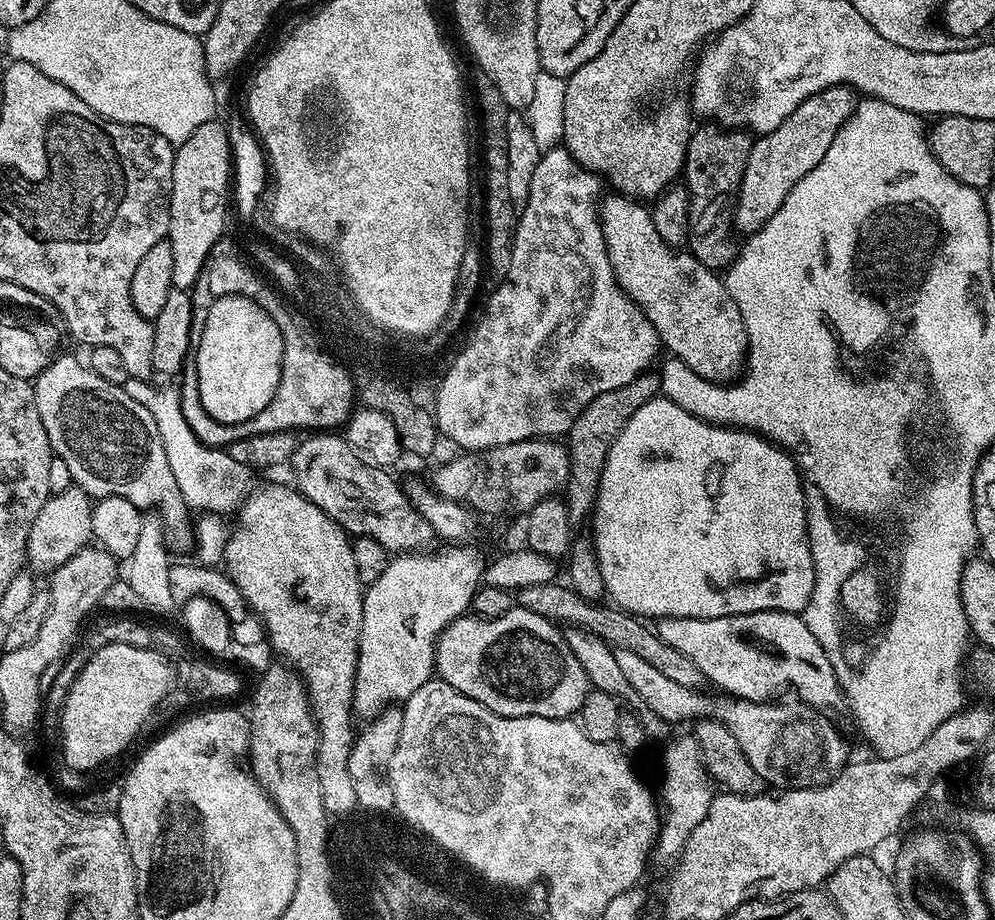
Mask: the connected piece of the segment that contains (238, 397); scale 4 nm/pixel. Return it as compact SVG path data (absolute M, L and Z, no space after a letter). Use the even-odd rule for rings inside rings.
M228 295L214 301L206 314L206 327L202 329L202 342L198 342L198 346L194 349L196 369L198 370L198 394L200 395L200 406L203 412L210 418L214 418L217 424L242 424L264 410L267 403L274 398L275 391L278 390L280 368L283 362L283 344L284 336L279 333L279 328L275 325L273 318L255 300L250 297Z

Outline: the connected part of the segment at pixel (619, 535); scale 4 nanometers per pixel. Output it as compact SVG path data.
M663 398L652 399L638 408L622 430L614 438L605 458L601 471L600 489L596 504L592 509L590 539L600 560L602 582L605 593L617 608L631 612L641 618L663 618L681 616L682 618L722 618L734 614L751 612L795 612L803 613L808 605L810 594L814 590L816 571L812 547L808 541L808 504L806 503L806 484L796 461L778 444L746 432L739 428L730 428L719 424L707 424L694 414L682 410L674 402Z

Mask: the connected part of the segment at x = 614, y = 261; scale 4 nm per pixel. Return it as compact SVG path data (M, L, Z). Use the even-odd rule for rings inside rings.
M623 194L614 196L608 205L605 203L599 209L598 215L604 231L610 266L614 270L620 289L635 304L639 304L641 310L646 314L646 318L654 326L661 345L665 349L669 348L673 352L669 353L685 369L707 380L735 381L741 375L746 364L748 335L746 334L746 326L742 322L742 314L738 310L734 298L730 298L727 283L715 271L703 265L688 250L677 250L671 248L666 242L662 242L658 230L654 230L652 213L643 203Z

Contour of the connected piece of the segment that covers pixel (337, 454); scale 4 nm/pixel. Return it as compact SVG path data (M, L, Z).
M335 431L308 434L299 441L290 461L296 475L295 487L314 506L323 510L334 523L353 537L372 536L390 554L419 552L434 540L430 522L414 510L407 491L396 485L391 471L377 468L356 453L347 439Z

